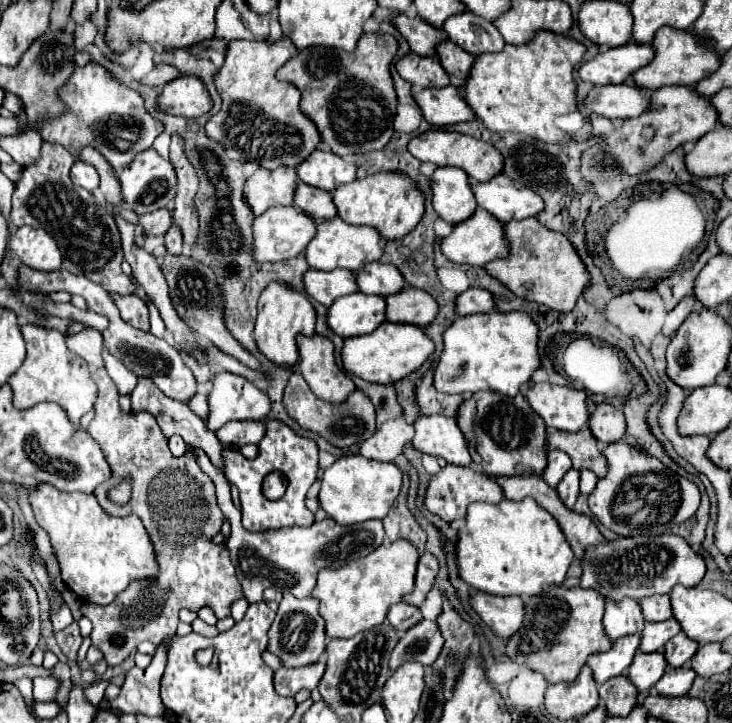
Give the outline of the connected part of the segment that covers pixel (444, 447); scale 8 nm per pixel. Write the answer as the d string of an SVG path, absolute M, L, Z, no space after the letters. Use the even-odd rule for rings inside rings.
M421 415L413 423L415 437L411 445L427 455L443 457L453 465L469 465L471 455L467 441L453 417Z

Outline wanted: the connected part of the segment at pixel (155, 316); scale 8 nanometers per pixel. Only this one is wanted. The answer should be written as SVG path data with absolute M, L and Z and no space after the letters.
M151 299L148 300L147 306L149 315L151 315L151 333L153 333L155 337L163 337L163 333L165 333L165 323L163 323L163 319L161 319L158 309Z

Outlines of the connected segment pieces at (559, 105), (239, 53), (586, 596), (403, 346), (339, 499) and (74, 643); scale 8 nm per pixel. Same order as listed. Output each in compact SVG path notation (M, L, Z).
M537 31L531 43L505 45L505 49L495 55L479 55L479 59L475 59L471 67L471 75L467 77L467 83L463 85L463 99L467 101L467 105L471 105L477 119L481 119L481 123L493 133L513 131L513 133L531 135L545 143L565 143L569 141L569 137L553 125L553 119L557 115L567 115L577 109L573 69L575 65L581 65L583 53L585 53L585 45L581 45L575 39L549 31Z
M287 37L277 41L275 45L267 45L265 41L229 41L225 51L225 63L223 67L213 75L215 87L223 99L221 111L215 113L207 125L205 133L221 143L229 153L233 153L239 161L255 161L261 169L277 169L277 167L297 167L311 155L311 151L317 149L321 137L317 127L311 119L307 119L299 111L301 91L285 81L275 79L275 71L293 55L297 55L297 49L289 43Z
M569 577L561 585L553 585L545 593L525 599L523 627L509 637L505 655L511 661L541 673L551 685L571 683L589 655L609 651L613 645L603 631L603 609L605 599L597 591L581 589L579 579Z
M385 321L373 333L347 337L343 341L343 349L341 349L341 363L343 363L343 369L351 375L357 375L371 383L387 385L387 383L399 381L399 379L407 377L409 373L413 373L415 369L419 369L429 359L433 349L435 349L435 345L431 343L431 339L427 339L427 335L423 333L421 327L409 325L409 323Z
M345 455L337 459L321 475L319 505L339 525L363 523L369 519L383 519L397 499L401 489L401 471L393 463L365 459L361 455Z
M73 621L63 631L57 631L55 639L57 639L57 645L61 647L61 651L67 655L67 659L75 661L77 659L77 651L79 651L81 641L83 641L83 637L79 635L79 625Z

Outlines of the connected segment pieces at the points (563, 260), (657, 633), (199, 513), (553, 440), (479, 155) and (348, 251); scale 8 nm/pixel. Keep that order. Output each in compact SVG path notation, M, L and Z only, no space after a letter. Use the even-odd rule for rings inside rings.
M535 217L505 223L503 231L509 243L509 255L493 259L485 265L485 271L523 299L531 299L557 311L571 311L577 297L589 285L589 273L573 245L561 233L543 227Z
M667 619L661 623L645 623L645 629L641 633L641 643L639 643L639 651L641 653L655 653L661 651L665 647L665 643L675 637L675 633L679 633L681 627L675 619Z
M95 369L93 381L99 387L99 397L95 403L95 419L87 431L99 443L111 467L111 479L101 483L93 495L109 515L123 517L135 513L143 521L161 567L155 579L131 583L111 605L103 607L90 602L81 605L83 616L93 623L91 643L101 649L105 661L115 667L123 663L141 641L149 639L153 645L161 645L163 639L173 637L179 625L177 613L183 607L191 607L191 611L211 607L217 619L229 617L231 605L243 597L243 589L235 577L227 547L213 543L213 537L221 531L223 513L217 505L215 485L211 477L201 471L195 453L173 457L153 415L145 411L137 415L121 413L120 394L105 369ZM123 477L131 477L133 481L131 503L107 503L107 489L117 485Z
M583 427L577 433L565 433L565 431L551 433L549 431L545 451L551 451L551 449L565 451L573 461L573 469L577 471L589 469L597 477L607 475L607 463L603 459L603 453L597 449L597 441L593 433L589 431L589 427Z
M433 129L433 131L421 133L421 135L413 137L407 147L409 147L409 153L413 157L417 157L419 161L429 161L433 165L453 165L453 167L459 167L475 181L489 181L491 177L495 177L503 169L503 157L491 143L479 141L479 139L469 137L469 135L453 133L453 131Z
M333 217L323 223L317 223L317 233L305 249L305 259L311 269L319 269L319 271L333 271L337 267L359 271L365 263L379 261L383 255L383 247L385 247L385 241L381 239L381 235L375 233L375 229L355 227L355 225L343 223L343 219L339 217Z

